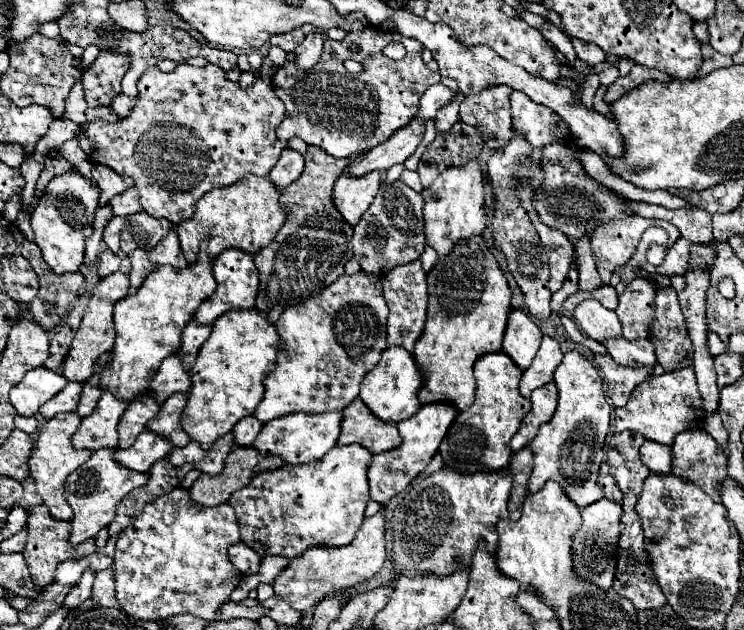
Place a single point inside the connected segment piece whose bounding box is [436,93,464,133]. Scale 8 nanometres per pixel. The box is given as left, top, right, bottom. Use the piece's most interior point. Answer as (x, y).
(447, 117)

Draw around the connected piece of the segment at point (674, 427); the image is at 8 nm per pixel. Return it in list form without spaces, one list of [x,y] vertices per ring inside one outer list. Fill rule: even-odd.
[[[684,367],[676,373],[664,373],[660,377],[654,377],[652,381],[640,383],[632,391],[630,401],[624,407],[614,409],[614,429],[618,433],[632,429],[642,433],[650,441],[672,445],[678,433],[686,429],[694,429],[698,423],[702,423],[702,417],[704,417],[704,407],[694,369]]]

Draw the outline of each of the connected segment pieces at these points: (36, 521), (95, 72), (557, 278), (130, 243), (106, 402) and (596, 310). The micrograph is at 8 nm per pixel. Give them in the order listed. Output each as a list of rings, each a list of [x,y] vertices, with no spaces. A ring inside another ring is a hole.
[[[36,505],[30,515],[28,515],[28,543],[26,543],[26,549],[24,549],[24,557],[28,561],[28,567],[32,573],[44,573],[44,571],[50,571],[46,575],[46,579],[54,579],[56,575],[56,567],[58,563],[66,561],[66,559],[74,559],[74,557],[86,557],[90,555],[94,549],[96,549],[96,541],[94,539],[86,539],[84,543],[80,545],[72,545],[70,543],[70,521],[60,521],[60,519],[54,519],[48,509],[44,505]]]
[[[100,51],[92,67],[84,73],[84,93],[86,103],[94,105],[110,105],[114,95],[122,93],[120,81],[130,67],[128,53]]]
[[[532,221],[536,225],[536,231],[540,235],[540,241],[544,243],[548,251],[548,265],[550,265],[550,291],[558,291],[566,279],[566,273],[572,263],[572,241],[558,229],[552,229],[544,225],[542,221]]]
[[[146,211],[128,215],[126,225],[122,229],[122,245],[120,245],[120,249],[126,255],[136,247],[142,247],[142,249],[150,251],[164,235],[168,235],[170,225],[172,223],[168,219],[154,219]]]
[[[104,391],[96,409],[82,419],[78,431],[72,437],[72,445],[84,449],[102,449],[118,445],[118,421],[128,409],[130,401],[116,399],[110,391]]]
[[[594,299],[580,303],[572,317],[584,335],[588,335],[600,343],[606,339],[622,337],[622,323],[618,321],[616,311],[606,309],[604,305],[600,305]]]

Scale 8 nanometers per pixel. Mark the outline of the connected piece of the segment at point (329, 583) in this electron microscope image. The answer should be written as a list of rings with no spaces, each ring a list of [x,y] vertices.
[[[376,513],[370,519],[364,519],[356,539],[344,547],[312,547],[306,549],[300,557],[294,557],[288,567],[272,583],[278,597],[282,597],[296,611],[308,611],[324,595],[340,589],[354,587],[370,577],[374,577],[386,563],[386,515]]]

